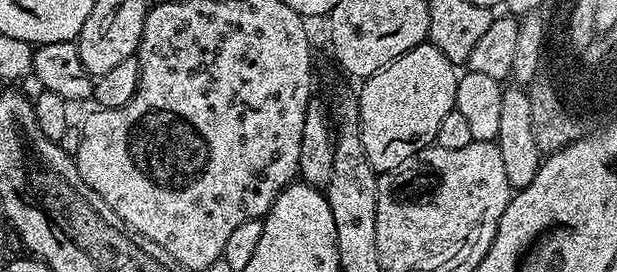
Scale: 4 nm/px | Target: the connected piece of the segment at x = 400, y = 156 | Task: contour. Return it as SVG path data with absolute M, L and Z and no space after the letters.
M430 42L418 44L413 50L401 54L393 62L389 62L381 70L366 77L362 81L363 89L357 92L359 97L359 133L365 146L365 154L374 166L376 173L391 172L400 168L409 158L413 158L422 148L435 144L437 129L445 114L455 111L455 95L459 85L460 73L441 50L437 50Z

